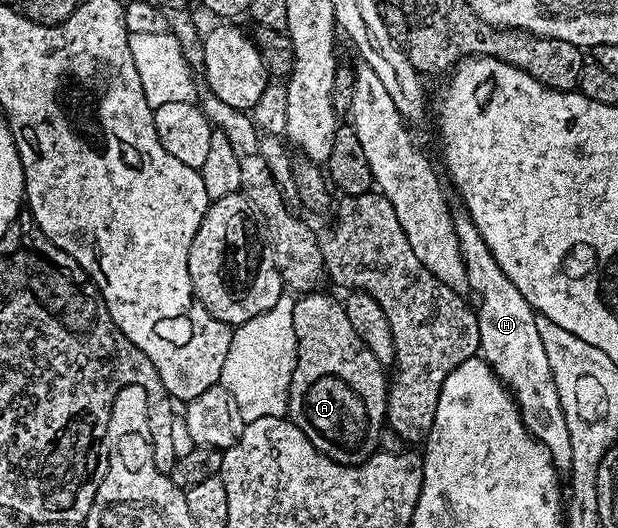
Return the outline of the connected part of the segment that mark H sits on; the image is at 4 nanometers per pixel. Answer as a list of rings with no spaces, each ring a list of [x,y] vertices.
[[[459,208],[452,213],[453,228],[461,244],[461,256],[465,260],[465,272],[470,293],[479,297],[477,313],[479,316],[479,354],[484,362],[491,365],[491,370],[497,375],[504,386],[511,392],[511,397],[519,406],[519,415],[523,418],[525,428],[549,452],[556,471],[570,471],[573,460],[573,444],[569,444],[569,424],[565,420],[565,412],[561,408],[561,400],[557,396],[557,384],[553,384],[553,368],[549,368],[549,355],[541,345],[541,332],[537,332],[537,315],[533,307],[517,292],[513,280],[501,272],[501,264],[493,260],[493,252],[489,252],[489,244],[477,232],[477,224],[467,214],[466,210]]]

